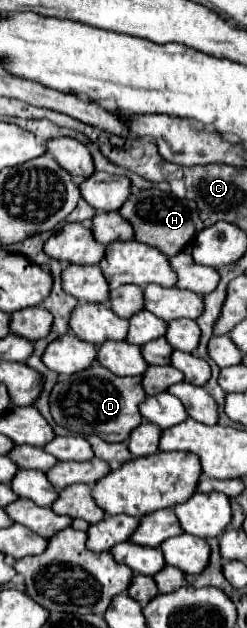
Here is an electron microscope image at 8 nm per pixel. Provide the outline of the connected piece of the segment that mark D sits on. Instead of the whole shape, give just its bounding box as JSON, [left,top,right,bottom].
[50,365,144,443]

